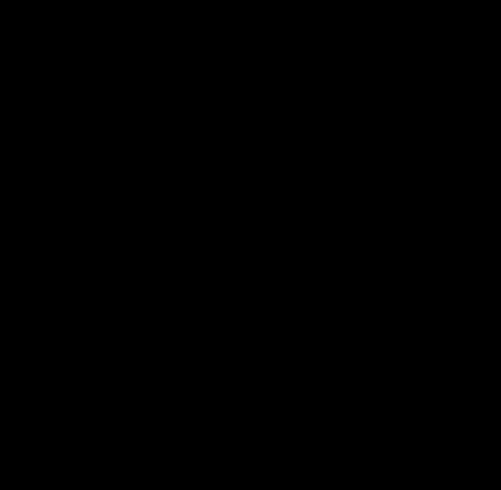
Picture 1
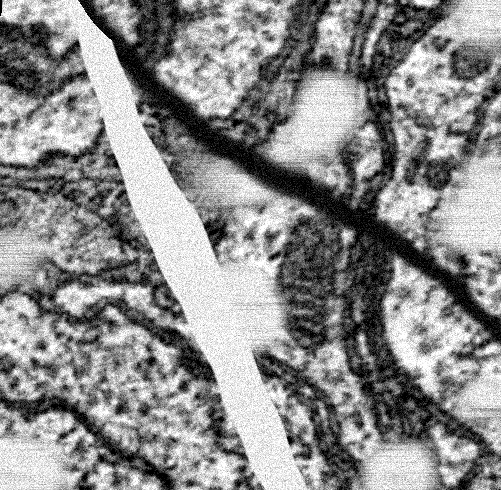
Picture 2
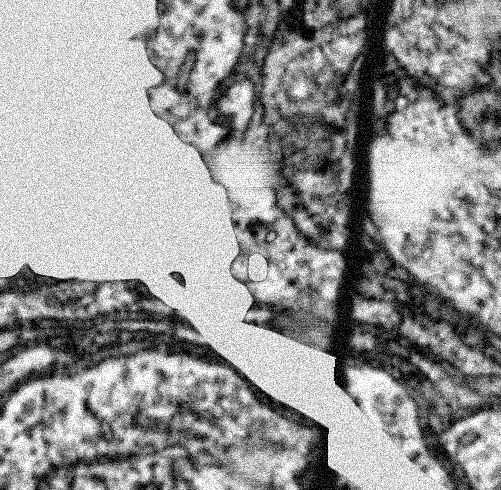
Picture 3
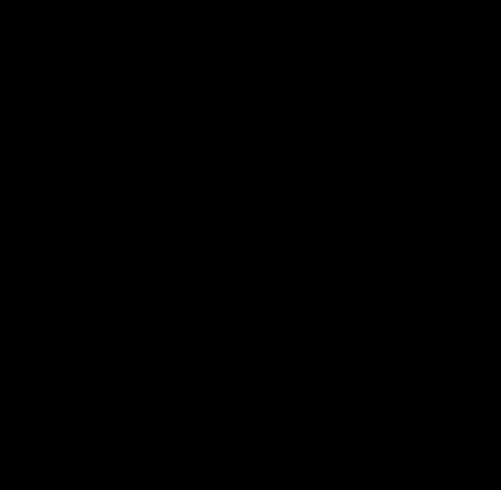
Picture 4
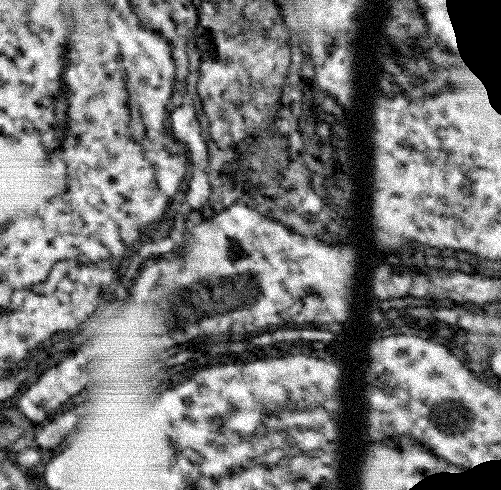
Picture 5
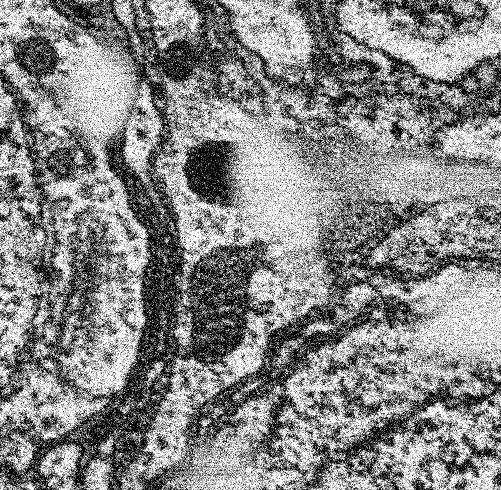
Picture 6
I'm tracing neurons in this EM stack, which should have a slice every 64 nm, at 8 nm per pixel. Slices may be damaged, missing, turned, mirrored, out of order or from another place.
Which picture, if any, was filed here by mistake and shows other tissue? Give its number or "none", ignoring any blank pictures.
none

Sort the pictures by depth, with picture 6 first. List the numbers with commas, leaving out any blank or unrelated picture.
6, 2, 5, 3

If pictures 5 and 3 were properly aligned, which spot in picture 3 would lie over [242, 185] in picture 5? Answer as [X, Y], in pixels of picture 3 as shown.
[279, 159]

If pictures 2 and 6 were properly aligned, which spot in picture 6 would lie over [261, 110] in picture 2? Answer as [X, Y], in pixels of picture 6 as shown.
[243, 99]

